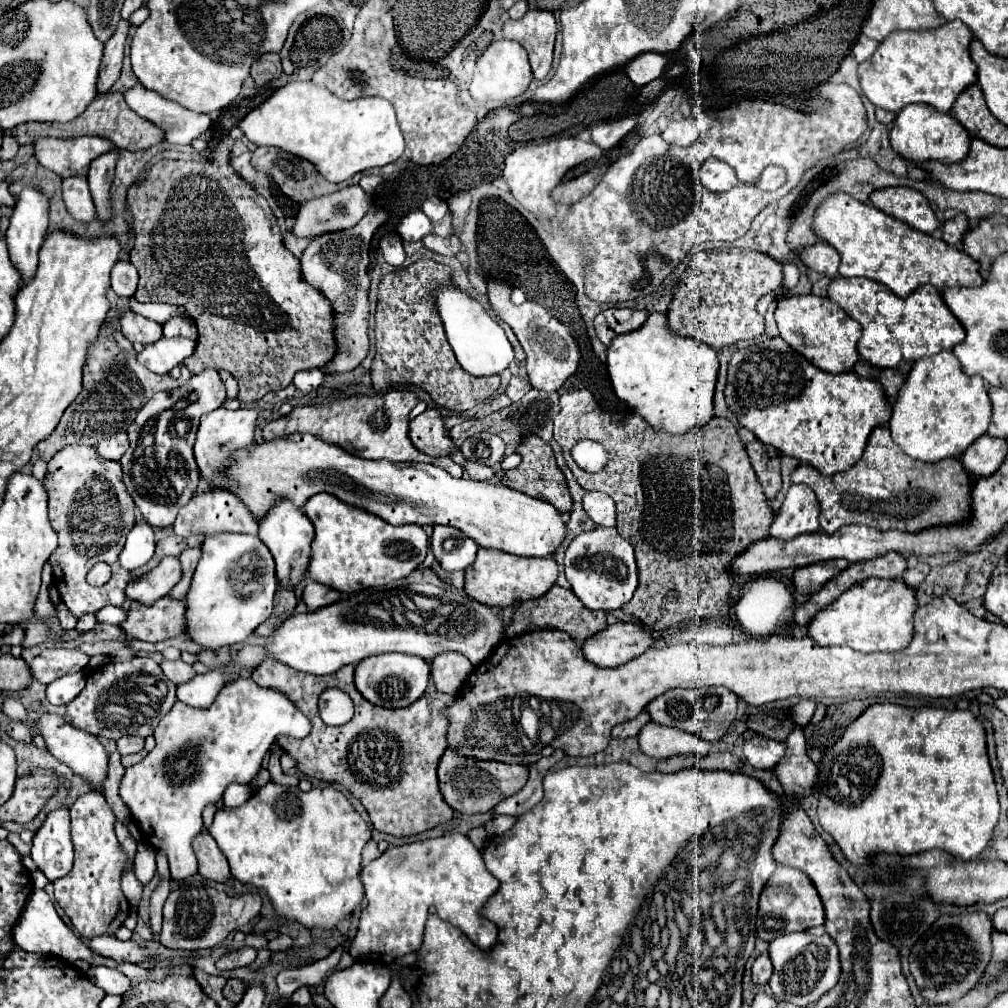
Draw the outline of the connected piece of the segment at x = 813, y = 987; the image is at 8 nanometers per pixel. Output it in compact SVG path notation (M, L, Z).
M824 926L776 938L774 942L770 942L770 958L774 964L774 974L768 984L776 1000L792 1002L796 1006L808 1006L816 1002L826 990L830 990L834 982L838 982L838 948L834 946L834 940L826 934Z

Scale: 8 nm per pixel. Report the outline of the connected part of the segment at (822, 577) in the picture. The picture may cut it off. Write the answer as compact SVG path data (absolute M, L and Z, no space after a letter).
M834 558L834 560L824 560L824 562L816 562L816 564L810 564L810 566L796 568L794 574L792 574L794 588L796 588L798 594L814 594L830 578L838 576L846 566L848 566L848 560Z

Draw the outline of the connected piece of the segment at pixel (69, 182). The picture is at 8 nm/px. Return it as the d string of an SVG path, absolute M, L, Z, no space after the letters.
M84 176L66 178L62 182L62 196L64 196L66 210L78 222L86 224L96 218L96 208L94 208L90 190L88 190L88 180Z

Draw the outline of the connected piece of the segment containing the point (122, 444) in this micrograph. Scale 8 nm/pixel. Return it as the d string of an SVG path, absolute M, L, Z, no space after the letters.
M126 432L106 438L96 446L96 452L106 460L120 460L126 450L128 450L128 434Z

